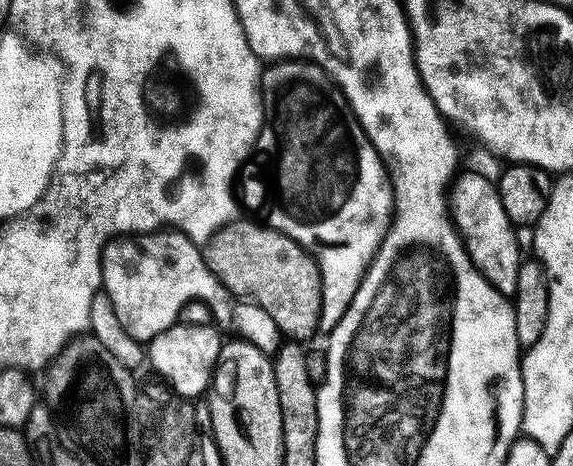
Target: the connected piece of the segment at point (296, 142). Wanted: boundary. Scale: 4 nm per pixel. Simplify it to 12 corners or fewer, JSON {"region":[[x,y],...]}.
{"region":[[317,62],[263,67],[268,226],[312,255],[318,330],[392,222],[390,175]]}

